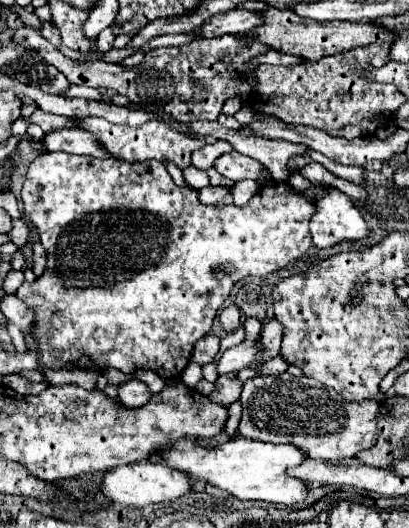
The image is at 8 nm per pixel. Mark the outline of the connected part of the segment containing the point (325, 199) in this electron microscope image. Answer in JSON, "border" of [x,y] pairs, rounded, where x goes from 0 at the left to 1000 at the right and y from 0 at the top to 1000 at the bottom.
{"border":[[[800,354],[800,366],[770,381],[770,407],[760,411],[760,445],[775,472],[809,468],[844,453],[888,453],[902,430],[858,373],[819,354]]]}

